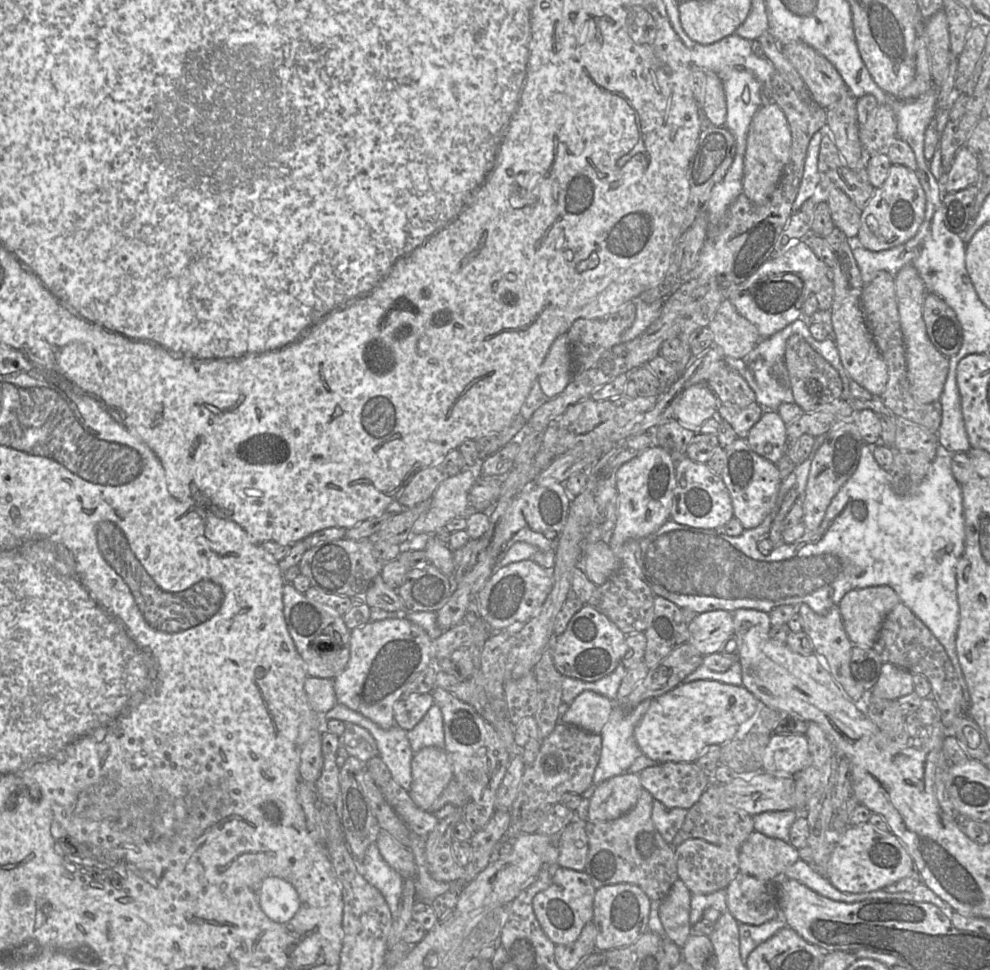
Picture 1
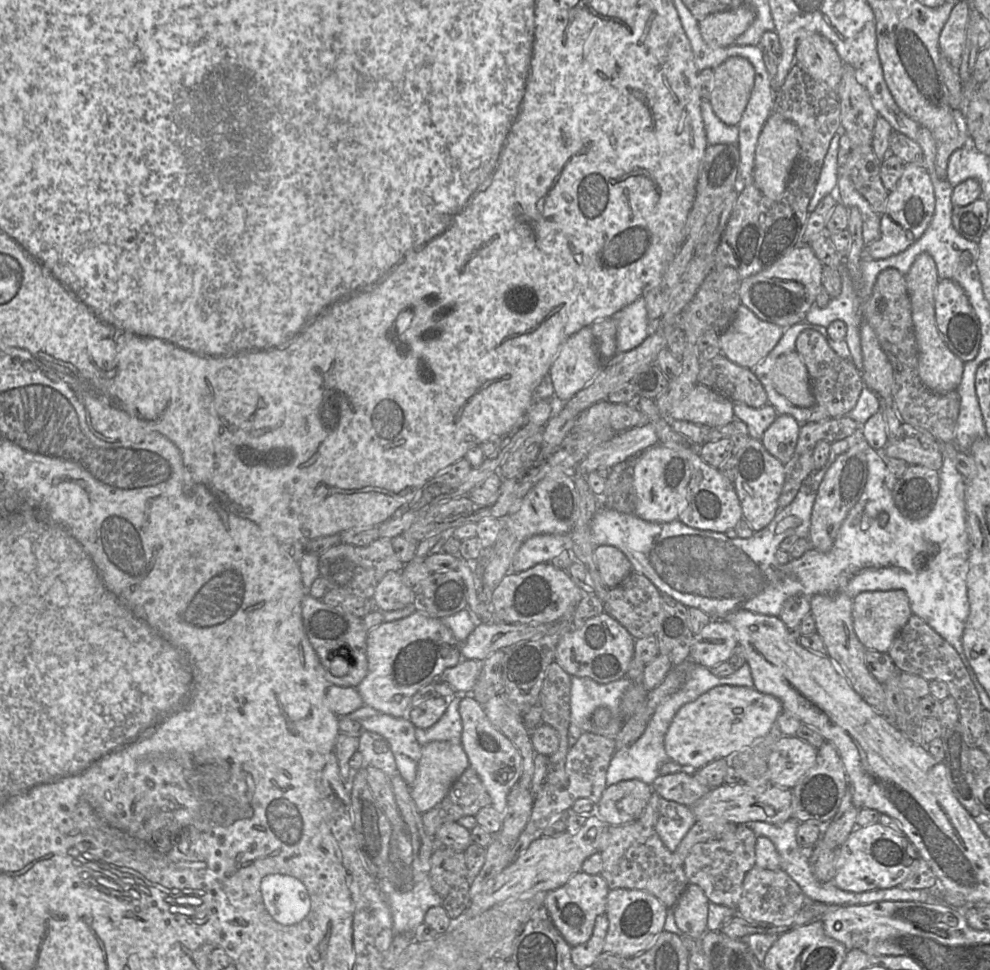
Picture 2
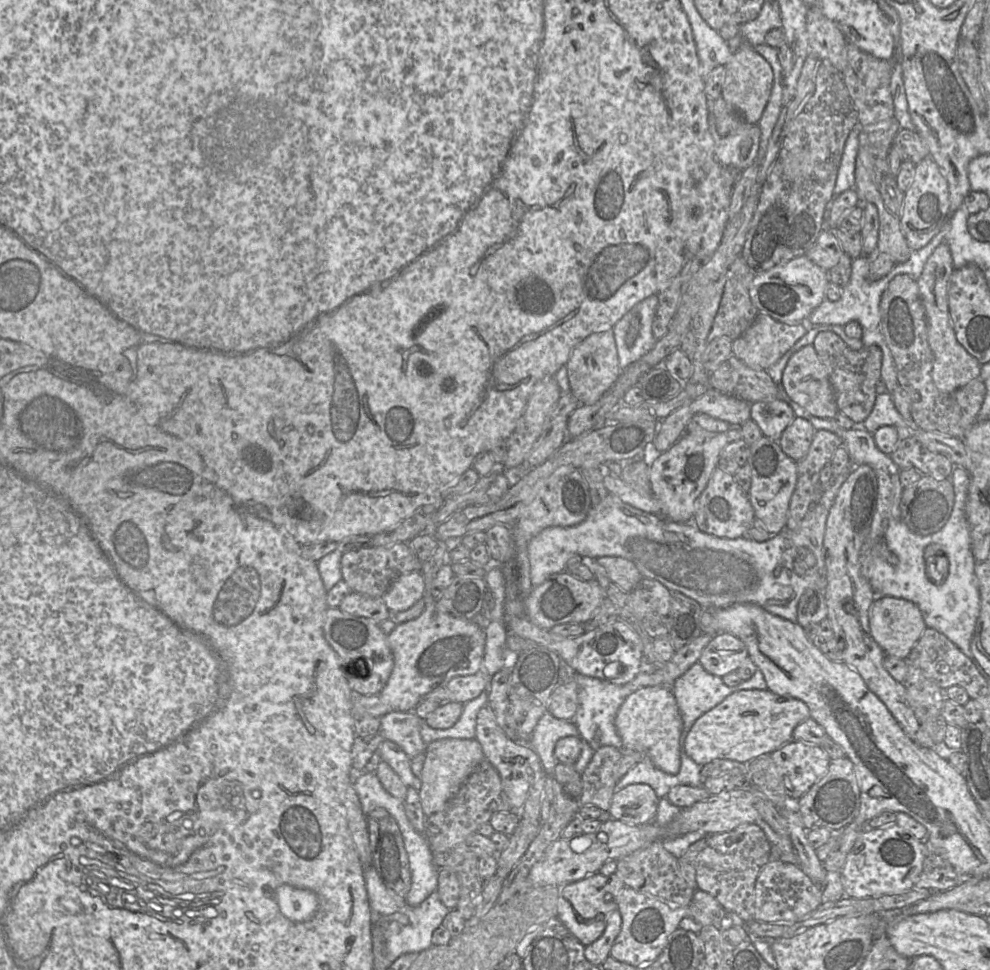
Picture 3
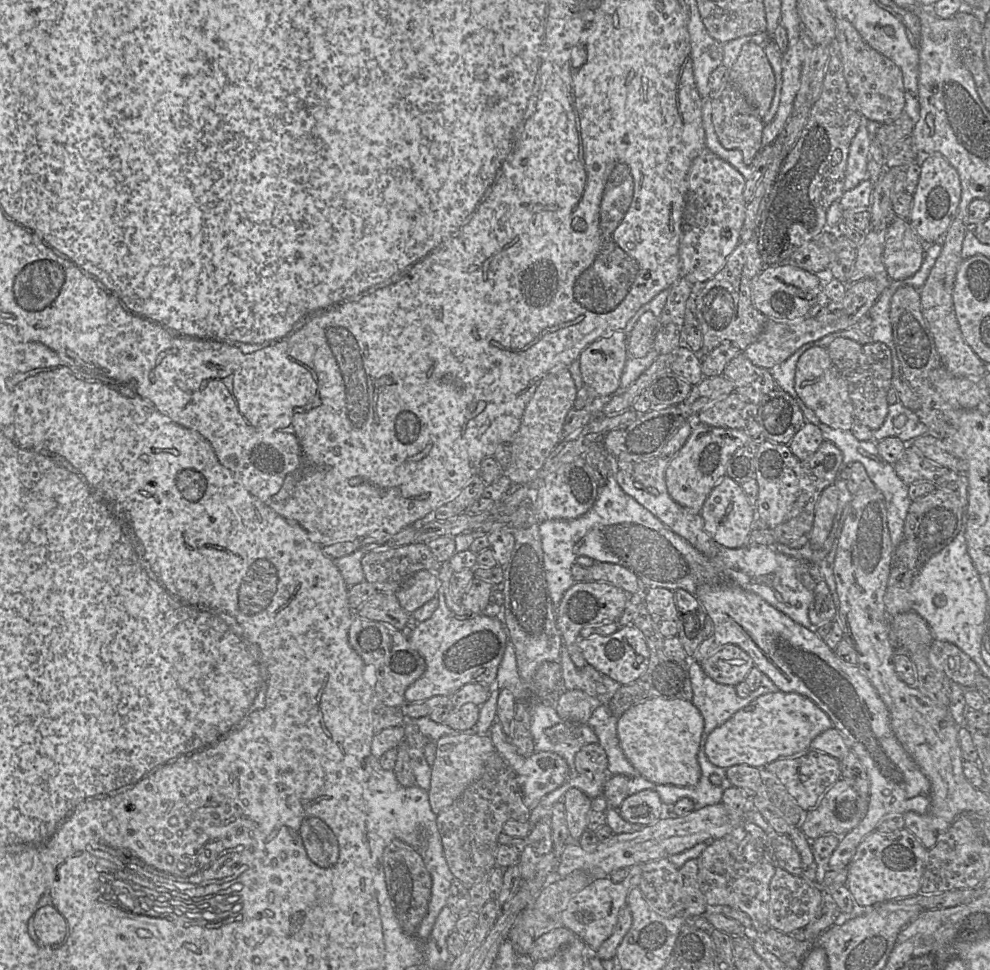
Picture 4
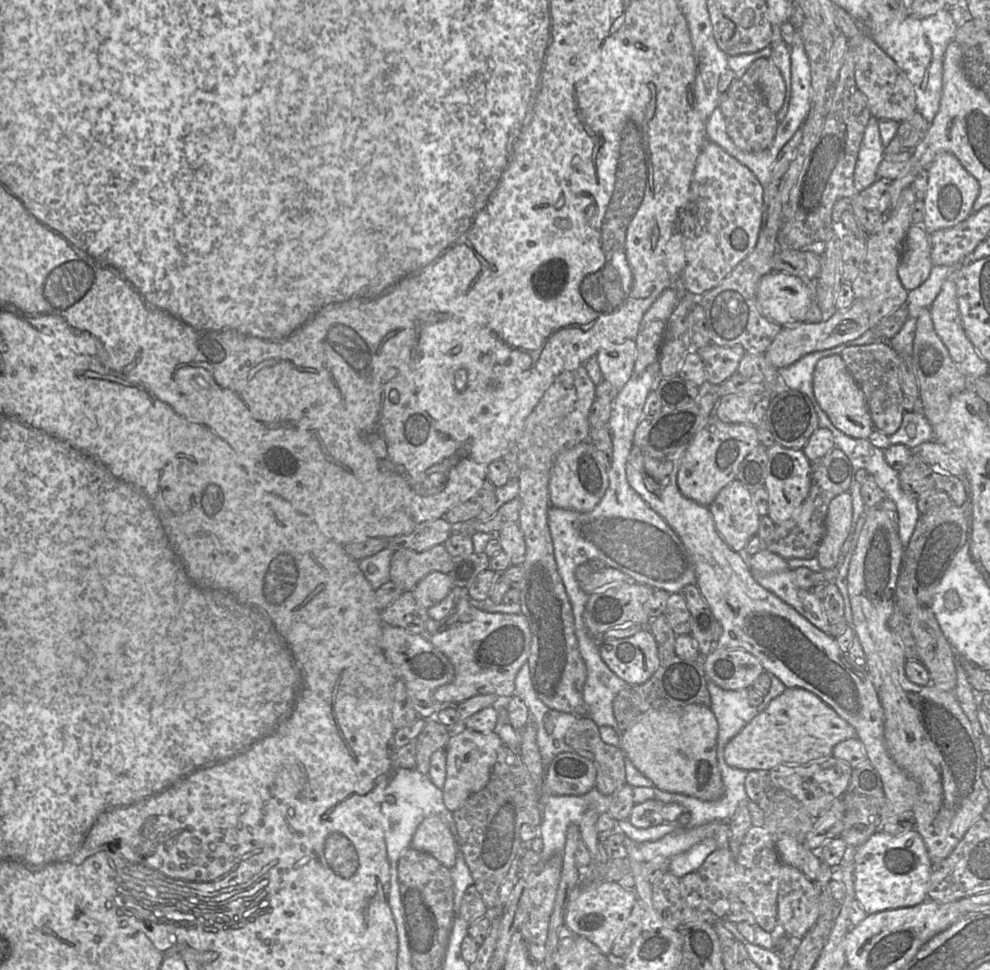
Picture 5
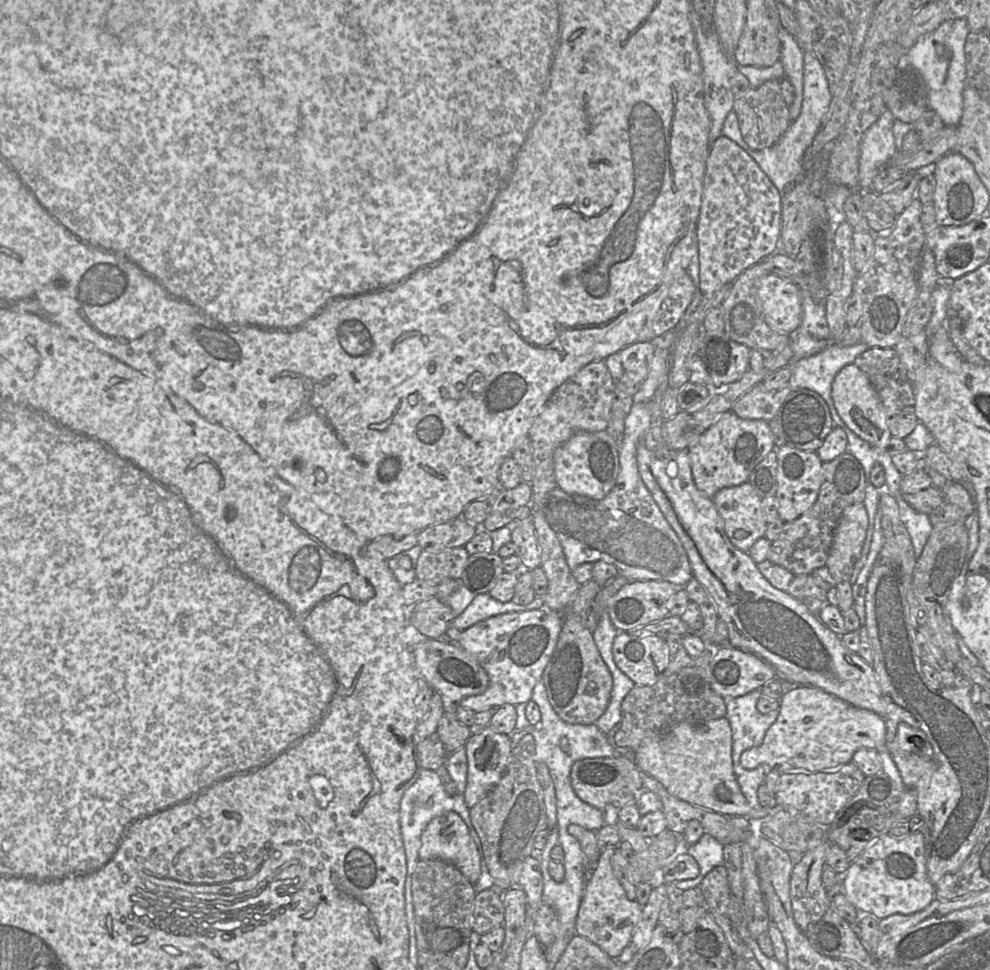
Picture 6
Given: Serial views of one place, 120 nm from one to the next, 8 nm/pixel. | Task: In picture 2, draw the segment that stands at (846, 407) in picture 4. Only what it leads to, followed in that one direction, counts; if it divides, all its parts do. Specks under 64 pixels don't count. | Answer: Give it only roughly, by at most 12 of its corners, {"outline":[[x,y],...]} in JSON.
{"outline":[[795,351],[776,360],[775,390],[794,406],[815,406]]}

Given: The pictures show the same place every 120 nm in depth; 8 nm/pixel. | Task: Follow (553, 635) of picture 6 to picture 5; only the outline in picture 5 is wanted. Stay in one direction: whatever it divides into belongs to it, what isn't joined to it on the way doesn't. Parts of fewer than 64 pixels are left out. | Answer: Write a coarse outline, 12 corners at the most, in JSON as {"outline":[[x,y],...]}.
{"outline":[[454,587],[429,641],[454,680],[435,700],[515,696],[532,643],[520,613],[489,613]]}

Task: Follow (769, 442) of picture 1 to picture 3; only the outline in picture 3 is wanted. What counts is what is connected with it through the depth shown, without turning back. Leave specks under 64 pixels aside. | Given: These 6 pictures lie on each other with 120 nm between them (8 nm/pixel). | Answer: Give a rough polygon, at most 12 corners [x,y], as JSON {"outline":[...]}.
{"outline":[[796,417],[778,444],[798,462],[807,455],[815,432]]}

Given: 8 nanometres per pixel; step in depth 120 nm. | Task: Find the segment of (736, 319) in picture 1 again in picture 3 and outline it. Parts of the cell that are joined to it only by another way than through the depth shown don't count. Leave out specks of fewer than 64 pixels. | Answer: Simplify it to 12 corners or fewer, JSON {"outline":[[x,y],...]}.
{"outline":[[758,314],[732,355],[766,371],[809,331]]}

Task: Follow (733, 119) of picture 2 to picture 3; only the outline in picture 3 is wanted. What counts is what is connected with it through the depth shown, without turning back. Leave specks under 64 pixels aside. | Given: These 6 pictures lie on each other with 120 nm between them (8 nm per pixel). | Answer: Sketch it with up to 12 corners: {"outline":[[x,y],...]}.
{"outline":[[744,42],[725,65],[721,96],[757,125],[769,101],[770,64]]}

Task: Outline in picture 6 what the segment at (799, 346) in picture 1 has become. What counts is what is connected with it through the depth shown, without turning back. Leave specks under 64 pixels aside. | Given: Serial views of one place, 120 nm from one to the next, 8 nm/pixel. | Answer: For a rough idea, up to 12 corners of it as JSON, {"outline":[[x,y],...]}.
{"outline":[[871,347],[854,365],[870,380],[893,437],[919,423],[915,392],[894,348]]}

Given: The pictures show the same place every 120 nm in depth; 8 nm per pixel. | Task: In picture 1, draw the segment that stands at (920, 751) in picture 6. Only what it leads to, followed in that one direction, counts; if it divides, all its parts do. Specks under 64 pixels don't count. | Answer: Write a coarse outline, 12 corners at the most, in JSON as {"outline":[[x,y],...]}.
{"outline":[[683,682],[649,701],[633,735],[656,763],[755,733],[743,686]]}

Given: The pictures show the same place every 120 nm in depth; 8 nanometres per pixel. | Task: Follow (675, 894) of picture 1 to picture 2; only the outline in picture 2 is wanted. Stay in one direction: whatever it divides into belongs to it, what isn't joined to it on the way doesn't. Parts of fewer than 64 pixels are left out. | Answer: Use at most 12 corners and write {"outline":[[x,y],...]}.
{"outline":[[689,883],[673,908],[693,939],[707,931],[709,899]]}

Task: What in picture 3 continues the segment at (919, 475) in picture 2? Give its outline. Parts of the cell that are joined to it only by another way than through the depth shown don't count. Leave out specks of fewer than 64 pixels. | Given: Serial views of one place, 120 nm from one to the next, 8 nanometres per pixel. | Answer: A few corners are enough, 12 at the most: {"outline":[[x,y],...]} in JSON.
{"outline":[[922,475],[903,489],[912,533],[943,528],[954,503],[949,479]]}

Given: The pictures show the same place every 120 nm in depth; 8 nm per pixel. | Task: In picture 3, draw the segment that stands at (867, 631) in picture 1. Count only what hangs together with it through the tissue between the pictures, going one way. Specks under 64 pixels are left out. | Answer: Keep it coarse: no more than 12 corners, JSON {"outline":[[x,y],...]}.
{"outline":[[877,596],[869,627],[886,655],[905,659],[927,628],[912,601]]}

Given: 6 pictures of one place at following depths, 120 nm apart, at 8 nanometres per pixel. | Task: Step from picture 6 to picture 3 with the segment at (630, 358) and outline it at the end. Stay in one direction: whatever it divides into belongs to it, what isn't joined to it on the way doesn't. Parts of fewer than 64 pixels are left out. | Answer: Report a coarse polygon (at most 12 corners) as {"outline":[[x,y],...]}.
{"outline":[[612,330],[592,333],[565,367],[574,397],[597,402],[622,372]]}

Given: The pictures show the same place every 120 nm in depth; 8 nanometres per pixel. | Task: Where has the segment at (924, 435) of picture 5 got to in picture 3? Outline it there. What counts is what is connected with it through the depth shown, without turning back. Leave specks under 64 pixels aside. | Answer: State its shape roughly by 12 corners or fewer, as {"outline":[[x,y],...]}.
{"outline":[[890,393],[877,394],[863,422],[871,435],[882,426],[920,430],[897,411]]}

